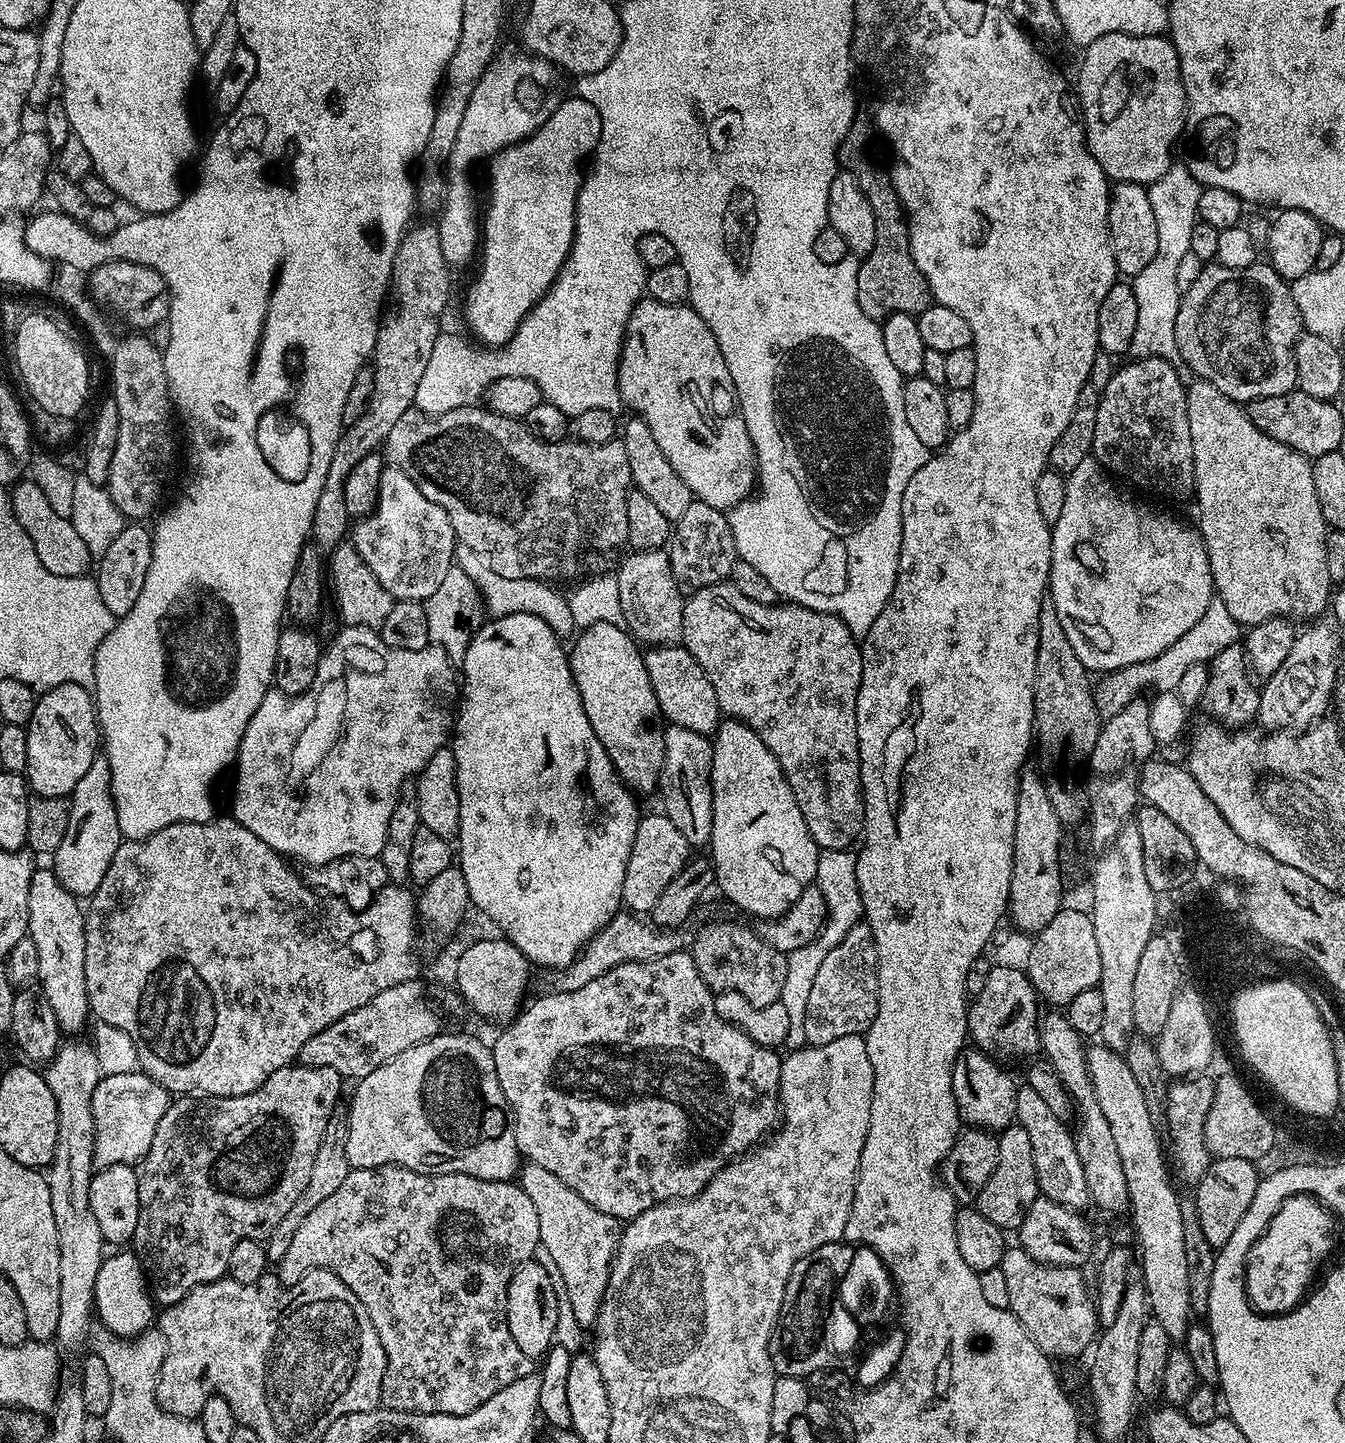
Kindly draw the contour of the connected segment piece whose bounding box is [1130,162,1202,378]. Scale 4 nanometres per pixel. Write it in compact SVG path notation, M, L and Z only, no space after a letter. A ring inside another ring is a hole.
M1173 163L1172 167L1162 174L1154 183L1147 185L1150 206L1154 210L1154 219L1158 225L1158 254L1146 267L1142 274L1131 277L1134 299L1138 302L1138 327L1134 330L1134 342L1130 342L1130 353L1135 359L1162 358L1174 366L1174 370L1182 378L1192 376L1190 366L1178 354L1178 346L1174 338L1174 326L1178 318L1178 306L1182 293L1178 290L1178 266L1182 258L1190 252L1190 230L1198 222L1198 198L1202 185L1190 174L1183 163Z

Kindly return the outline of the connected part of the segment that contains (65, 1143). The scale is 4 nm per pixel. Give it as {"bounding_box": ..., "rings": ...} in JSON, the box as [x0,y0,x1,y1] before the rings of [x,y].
{"bounding_box":[42,1038,106,1344],"rings":[[[80,1038],[69,1040],[72,1040],[69,1044],[68,1041],[61,1043],[56,1056],[48,1061],[42,1075],[58,1106],[58,1142],[54,1146],[54,1158],[46,1169],[50,1186],[50,1206],[54,1209],[54,1226],[58,1226],[58,1330],[55,1339],[64,1344],[80,1344],[84,1335],[88,1336],[90,1332],[88,1315],[93,1315],[96,1303],[94,1286],[98,1282],[98,1270],[106,1255],[106,1241],[102,1238],[102,1229],[94,1218],[94,1210],[90,1210],[90,1182],[94,1175],[92,1159],[96,1141],[92,1099],[102,1078],[102,1071],[97,1049],[93,1045],[91,1048],[90,1045],[83,1044]]]}

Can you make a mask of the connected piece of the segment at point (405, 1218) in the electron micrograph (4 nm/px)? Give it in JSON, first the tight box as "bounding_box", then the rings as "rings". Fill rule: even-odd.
{"bounding_box":[278,1164,540,1414],"rings":[[[387,1164],[381,1168],[354,1168],[349,1171],[346,1182],[342,1182],[342,1186],[338,1186],[338,1190],[330,1194],[330,1198],[318,1202],[318,1206],[310,1210],[306,1218],[302,1218],[302,1226],[294,1230],[290,1247],[278,1262],[278,1279],[281,1284],[293,1284],[312,1269],[325,1268],[327,1272],[334,1273],[338,1279],[346,1282],[346,1286],[350,1286],[354,1294],[358,1294],[358,1302],[366,1306],[366,1314],[370,1314],[370,1322],[374,1322],[374,1330],[386,1353],[386,1374],[382,1378],[380,1395],[383,1407],[426,1414],[470,1414],[470,1410],[482,1406],[482,1402],[498,1394],[498,1390],[510,1386],[510,1382],[534,1370],[533,1357],[522,1354],[518,1342],[514,1342],[514,1334],[510,1334],[508,1287],[516,1267],[533,1259],[537,1255],[536,1248],[538,1252],[540,1247],[538,1210],[534,1202],[530,1202],[526,1190],[522,1190],[519,1183],[512,1180],[479,1180],[466,1174],[427,1176],[409,1168],[397,1168],[395,1164]]]}

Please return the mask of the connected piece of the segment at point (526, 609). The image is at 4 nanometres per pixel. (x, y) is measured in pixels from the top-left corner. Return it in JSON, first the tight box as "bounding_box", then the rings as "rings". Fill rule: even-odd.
{"bounding_box":[454,544,578,638],"rings":[[[465,544],[457,547],[454,560],[458,567],[470,576],[470,582],[478,586],[489,617],[534,614],[534,618],[542,618],[542,622],[546,622],[546,626],[550,626],[550,630],[554,630],[554,634],[561,638],[571,637],[577,631],[578,627],[574,622],[573,612],[570,610],[568,596],[564,592],[560,593],[551,583],[542,580],[514,582],[510,578],[502,578],[502,574],[494,574],[494,570],[490,570],[490,566],[484,562],[484,559],[474,554],[474,550],[470,550],[470,546]]]}

